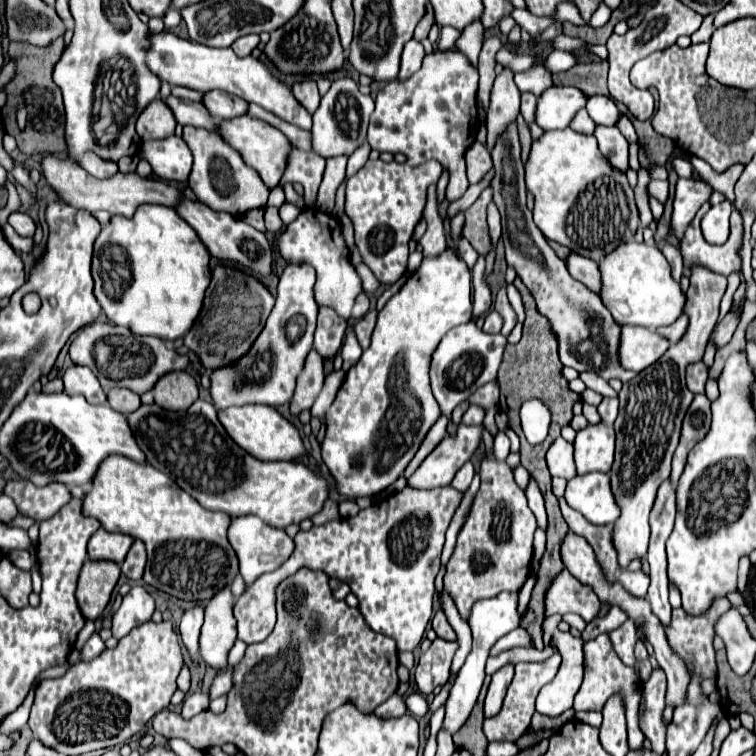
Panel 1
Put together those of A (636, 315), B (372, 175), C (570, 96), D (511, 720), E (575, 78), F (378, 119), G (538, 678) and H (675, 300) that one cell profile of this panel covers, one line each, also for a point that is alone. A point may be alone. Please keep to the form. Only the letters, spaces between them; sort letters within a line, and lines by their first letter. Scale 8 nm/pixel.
A H
B
C
D G
E
F

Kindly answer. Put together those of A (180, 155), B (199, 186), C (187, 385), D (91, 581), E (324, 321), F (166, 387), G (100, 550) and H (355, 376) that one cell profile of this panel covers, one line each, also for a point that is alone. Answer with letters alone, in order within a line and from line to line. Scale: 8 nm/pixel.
A
B
C F
D
E
G
H

